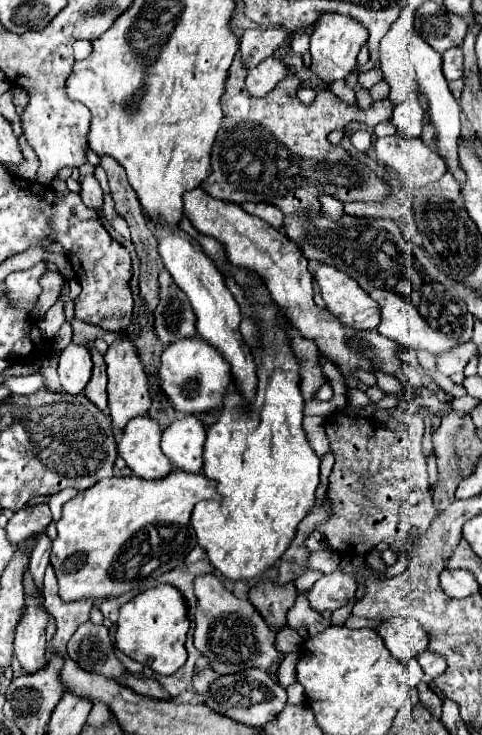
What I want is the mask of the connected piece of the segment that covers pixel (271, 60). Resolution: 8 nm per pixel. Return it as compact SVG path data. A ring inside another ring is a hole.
M268 57L246 73L246 89L254 97L268 95L284 77L284 63L278 57Z

